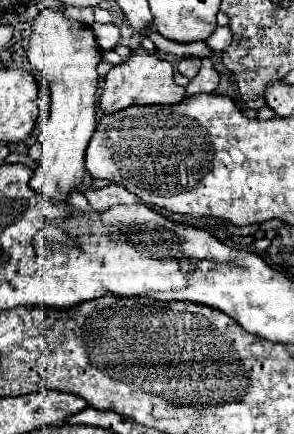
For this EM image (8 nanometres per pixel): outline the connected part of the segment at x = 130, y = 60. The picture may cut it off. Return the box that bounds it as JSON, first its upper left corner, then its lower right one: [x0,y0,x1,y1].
[99,49,185,115]

